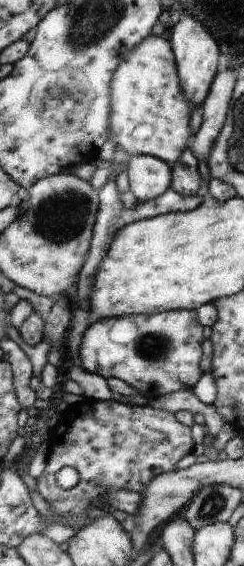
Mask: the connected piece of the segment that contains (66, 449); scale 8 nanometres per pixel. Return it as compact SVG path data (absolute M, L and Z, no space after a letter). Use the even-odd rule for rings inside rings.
M75 402L73 406L61 408L59 416L53 420L53 426L59 430L63 428L63 440L59 442L59 448L53 448L47 458L47 466L37 478L37 494L43 496L43 500L51 506L55 514L81 518L85 516L85 508L91 506L89 500L103 502L107 500L107 490L129 490L129 492L143 492L147 484L155 476L165 474L167 470L173 470L173 464L181 460L185 454L191 452L193 442L189 444L189 428L181 426L169 412L153 410L149 406L129 406L119 402ZM61 466L73 466L79 474L79 482L71 490L61 490L55 484L55 472Z

